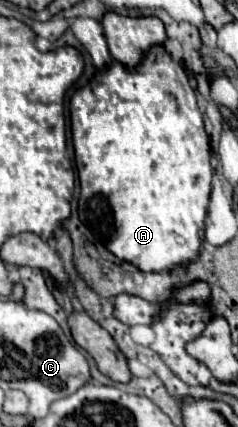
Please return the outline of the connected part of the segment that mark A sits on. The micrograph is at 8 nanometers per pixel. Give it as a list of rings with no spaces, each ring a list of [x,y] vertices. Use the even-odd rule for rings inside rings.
[[[153,46],[143,58],[143,62],[137,64],[135,68],[127,68],[119,62],[113,62],[111,66],[95,74],[95,78],[85,88],[75,92],[71,98],[71,132],[73,132],[73,148],[75,148],[75,166],[77,166],[79,184],[81,184],[79,218],[95,234],[95,238],[103,242],[103,246],[109,252],[113,252],[119,260],[125,260],[143,272],[165,272],[175,266],[185,266],[193,262],[203,244],[205,216],[207,216],[209,194],[211,194],[211,178],[213,178],[211,148],[209,148],[209,136],[203,126],[203,114],[197,106],[195,90],[191,88],[185,70],[171,60],[169,52],[163,46]]]

